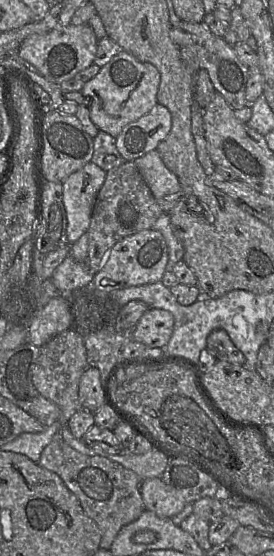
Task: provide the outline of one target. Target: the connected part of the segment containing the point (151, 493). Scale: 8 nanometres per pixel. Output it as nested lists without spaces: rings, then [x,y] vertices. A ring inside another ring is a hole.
[[[161,477],[143,480],[140,493],[145,509],[163,519],[172,519],[186,505],[183,497],[167,486]]]

